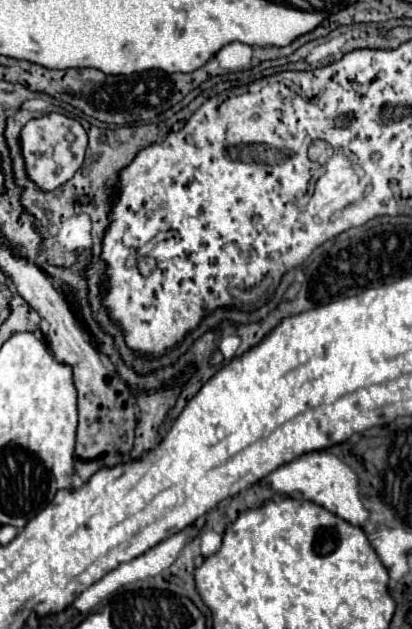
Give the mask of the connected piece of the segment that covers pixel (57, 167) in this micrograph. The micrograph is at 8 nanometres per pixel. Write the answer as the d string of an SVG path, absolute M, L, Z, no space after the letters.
M57 112L33 118L21 130L21 154L25 160L25 172L29 180L33 180L37 188L41 188L43 192L51 192L53 188L73 178L73 174L83 164L85 148L87 148L87 132L83 130L83 126L77 120Z

